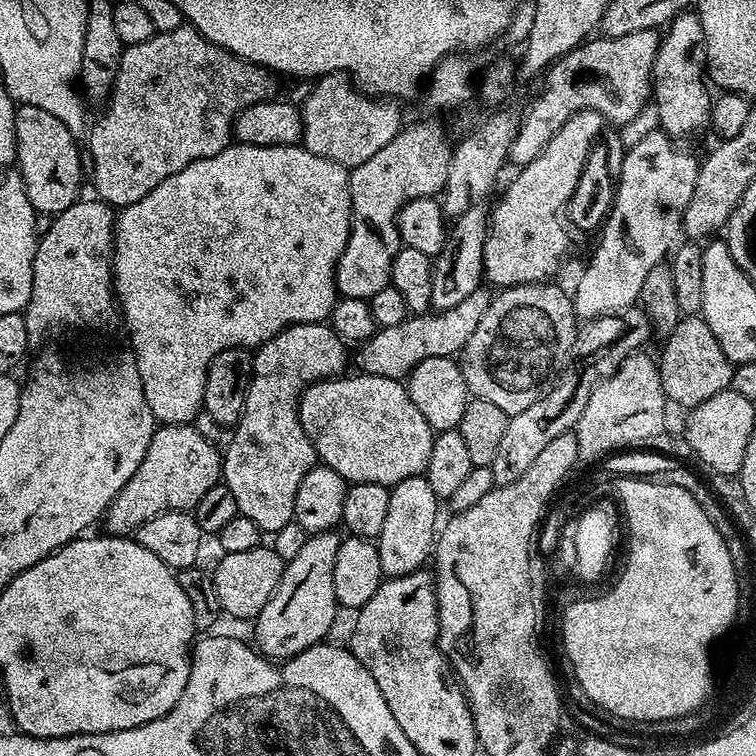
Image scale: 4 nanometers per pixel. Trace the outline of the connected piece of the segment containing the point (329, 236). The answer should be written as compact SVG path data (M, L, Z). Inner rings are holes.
M233 142L210 158L202 158L198 162L190 162L190 166L186 166L186 170L178 170L178 174L170 174L170 178L166 178L166 182L158 182L158 186L154 186L154 190L150 190L150 194L146 194L146 198L138 198L138 202L119 209L116 216L116 234L112 237L112 291L116 298L119 315L121 317L124 315L124 324L128 327L128 340L132 343L130 351L136 357L136 365L138 366L138 374L142 378L142 390L146 394L146 402L150 406L150 410L157 422L161 425L192 424L195 421L195 416L201 415L204 407L204 387L208 377L208 367L214 357L222 354L222 350L230 350L231 348L255 350L270 338L274 338L284 328L289 328L291 324L319 324L331 317L332 308L338 299L336 291L338 258L342 258L342 250L346 250L346 242L352 229L352 203L350 202L350 190L348 189L348 173L349 169L342 167L341 164L330 162L330 158L318 158L318 154L310 154L310 150L306 150L300 144L250 146L249 144Z

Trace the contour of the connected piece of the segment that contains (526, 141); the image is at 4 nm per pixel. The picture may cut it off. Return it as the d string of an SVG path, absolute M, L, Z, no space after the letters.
M651 28L650 30L638 30L638 34L622 34L622 38L597 38L589 39L583 44L579 44L574 50L570 50L566 53L560 60L556 60L552 63L551 68L548 69L546 75L543 77L544 80L544 89L536 96L536 101L528 108L528 113L523 113L521 122L520 122L520 132L514 138L512 143L512 155L510 157L511 163L516 166L523 166L534 162L541 154L542 150L546 146L546 142L550 142L554 138L554 134L558 134L562 130L562 126L565 122L571 117L579 112L597 112L602 114L605 118L605 121L609 125L619 126L630 122L632 118L638 118L638 114L642 111L647 104L650 102L650 97L652 96L652 71L654 70L654 62L656 61L656 55L660 49L660 37L661 33L657 29Z

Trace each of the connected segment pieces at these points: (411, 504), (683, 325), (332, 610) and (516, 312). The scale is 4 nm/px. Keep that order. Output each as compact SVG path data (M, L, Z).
M422 474L391 485L386 522L382 526L382 534L375 541L378 558L382 558L385 577L405 576L411 572L419 572L427 565L424 564L427 560L429 563L438 535L436 507L438 501L434 490L430 490L430 482Z
M703 315L684 316L665 340L668 341L658 355L658 367L662 390L671 403L673 400L684 410L691 410L706 402L706 398L731 389L734 366L726 354L722 354L722 346L718 346L718 338L714 338L710 326L706 326Z
M339 531L309 535L306 547L284 566L284 577L270 602L256 615L255 647L273 662L287 662L308 648L321 643L336 620L338 605L334 594L334 558L342 536Z
M552 282L516 284L495 293L492 305L478 322L478 330L470 334L470 342L466 342L464 351L458 356L466 386L475 399L491 402L493 406L498 406L498 410L507 412L509 416L516 416L541 400L545 395L546 385L565 367L572 343L576 340L578 317L573 297L569 293L567 296L554 285Z

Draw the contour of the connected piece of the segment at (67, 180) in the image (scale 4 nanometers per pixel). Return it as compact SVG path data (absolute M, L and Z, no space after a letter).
M29 104L19 105L16 109L16 117L14 118L14 130L16 131L16 158L15 163L18 165L18 171L22 182L26 186L26 198L30 198L32 208L38 214L55 214L66 210L72 204L76 203L78 197L81 195L80 192L80 152L82 156L82 148L78 145L77 137L70 134L70 130L66 130L66 126L62 126L62 122L58 122L58 118L54 118L54 114L49 114L46 110L42 110L39 106L30 106Z

